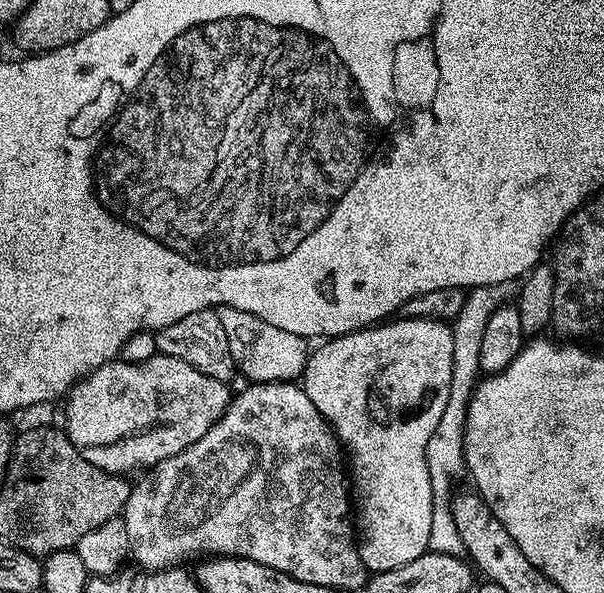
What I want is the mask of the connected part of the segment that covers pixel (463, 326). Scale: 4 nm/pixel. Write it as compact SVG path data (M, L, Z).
M510 283L476 286L467 292L462 311L450 322L454 335L454 371L450 379L450 399L446 399L446 411L442 411L442 419L438 419L438 427L434 427L434 435L430 435L430 443L426 447L426 463L432 476L432 494L438 500L433 504L428 544L429 550L434 553L464 553L462 535L444 535L444 508L446 507L446 511L454 511L452 505L448 504L454 496L452 485L448 482L454 474L448 467L456 467L458 461L464 461L464 424L472 391L481 376L478 350L482 348L482 335L486 332L486 323L493 311L509 300L511 289Z

